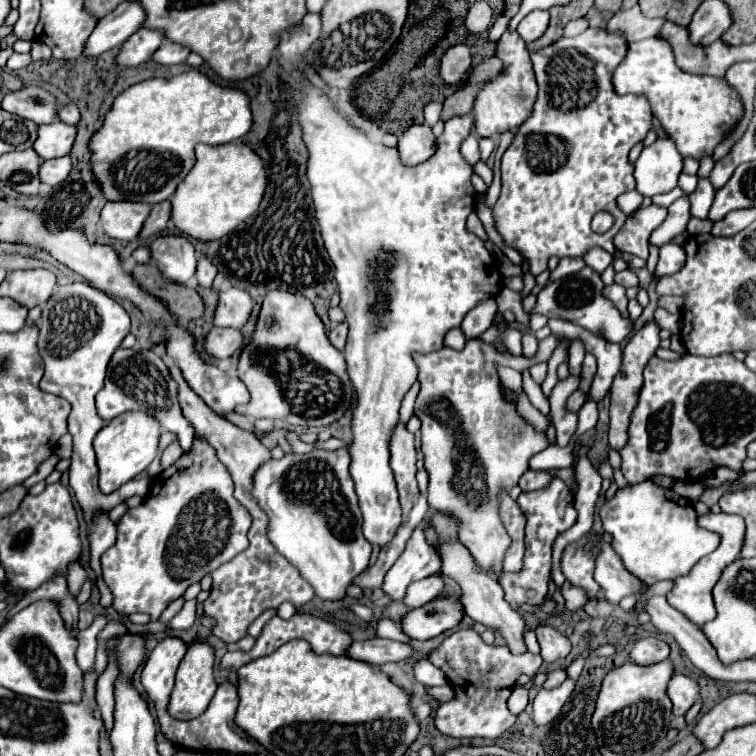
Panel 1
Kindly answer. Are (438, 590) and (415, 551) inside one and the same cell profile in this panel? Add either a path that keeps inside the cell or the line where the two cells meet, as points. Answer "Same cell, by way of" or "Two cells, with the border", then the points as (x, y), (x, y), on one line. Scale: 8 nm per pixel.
Two cells, with the border (403, 602), (408, 588), (413, 583), (438, 573)

